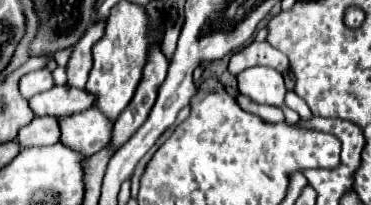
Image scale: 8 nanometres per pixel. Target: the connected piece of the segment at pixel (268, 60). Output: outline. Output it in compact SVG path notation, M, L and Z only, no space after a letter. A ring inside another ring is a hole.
M253 40L249 46L241 48L239 52L235 52L231 56L229 72L237 76L239 72L243 72L249 66L269 66L269 68L283 72L289 66L289 60L287 60L287 56L283 56L283 52L279 52L277 48L271 48L271 44Z

